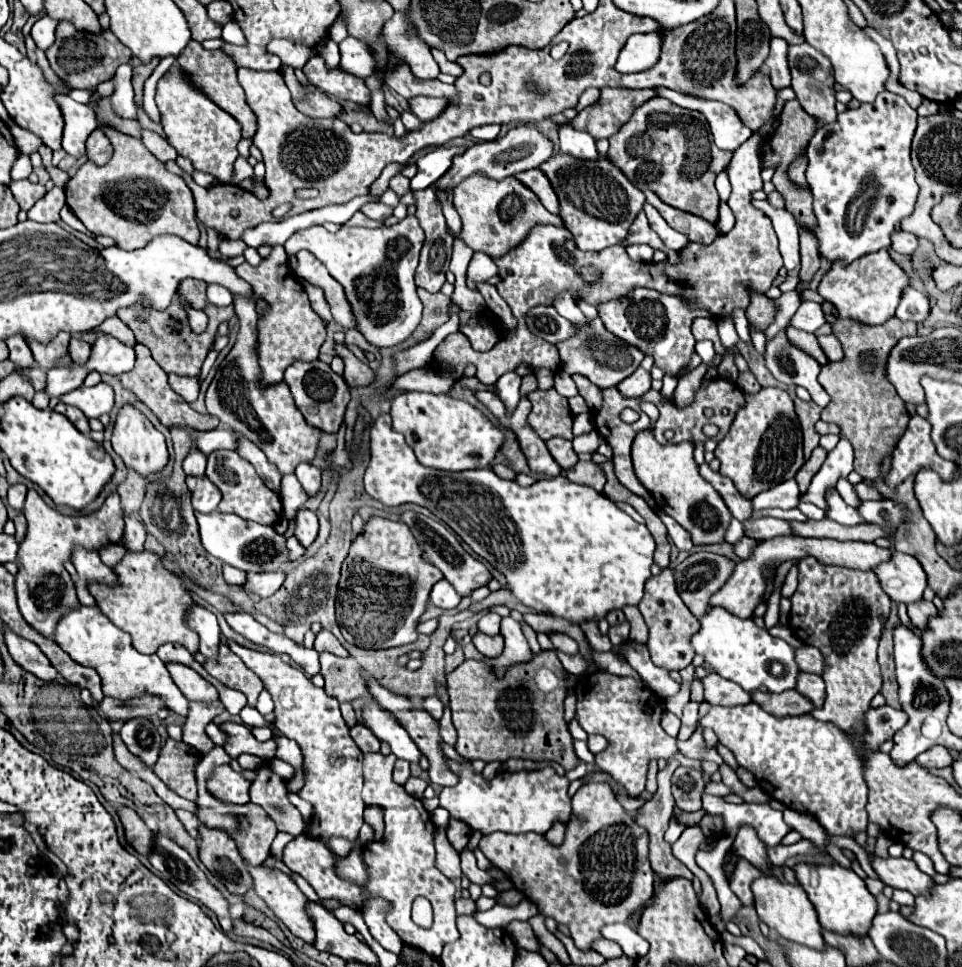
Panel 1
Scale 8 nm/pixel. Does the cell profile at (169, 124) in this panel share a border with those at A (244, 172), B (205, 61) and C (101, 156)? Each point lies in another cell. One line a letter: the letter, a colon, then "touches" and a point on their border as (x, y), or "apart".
A: touches (232, 169)
B: touches (209, 98)
C: apart

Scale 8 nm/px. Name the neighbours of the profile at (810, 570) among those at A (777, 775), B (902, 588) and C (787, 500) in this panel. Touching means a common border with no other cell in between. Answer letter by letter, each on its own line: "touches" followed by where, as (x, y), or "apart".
A: touches (832, 723)
B: touches (881, 586)
C: apart

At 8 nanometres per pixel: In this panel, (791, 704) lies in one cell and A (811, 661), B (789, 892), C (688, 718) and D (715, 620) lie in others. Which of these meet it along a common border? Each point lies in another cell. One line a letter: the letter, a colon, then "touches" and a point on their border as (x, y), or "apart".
A: apart
B: apart
C: apart
D: touches (780, 692)

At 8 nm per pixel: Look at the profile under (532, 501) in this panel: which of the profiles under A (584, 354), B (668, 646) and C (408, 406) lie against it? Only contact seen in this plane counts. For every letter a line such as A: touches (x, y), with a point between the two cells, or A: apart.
A: apart
B: touches (644, 590)
C: touches (424, 464)

